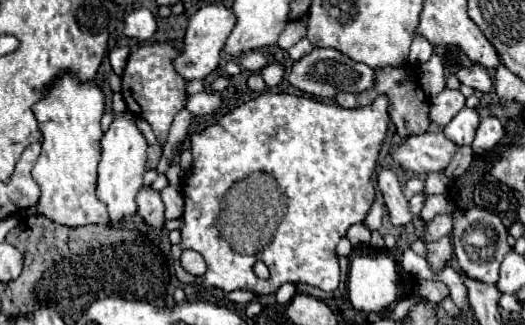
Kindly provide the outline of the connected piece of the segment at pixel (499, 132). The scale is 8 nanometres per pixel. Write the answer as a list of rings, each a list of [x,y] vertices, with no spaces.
[[[485,117],[485,119],[481,119],[481,123],[477,127],[477,135],[475,135],[471,149],[477,155],[485,153],[485,151],[493,149],[503,139],[503,135],[505,135],[505,131],[503,131],[501,121],[497,117]]]

